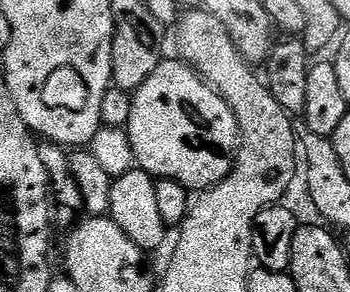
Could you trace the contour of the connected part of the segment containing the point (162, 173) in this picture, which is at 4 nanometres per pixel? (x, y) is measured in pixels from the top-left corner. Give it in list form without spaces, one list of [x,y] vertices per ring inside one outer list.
[[[178,58],[173,59],[163,59],[162,65],[146,79],[144,86],[133,93],[131,116],[125,129],[130,135],[137,167],[158,180],[175,180],[180,182],[180,186],[201,194],[207,188],[221,184],[223,178],[234,169],[240,143],[238,123],[220,93],[215,92],[189,64]]]

